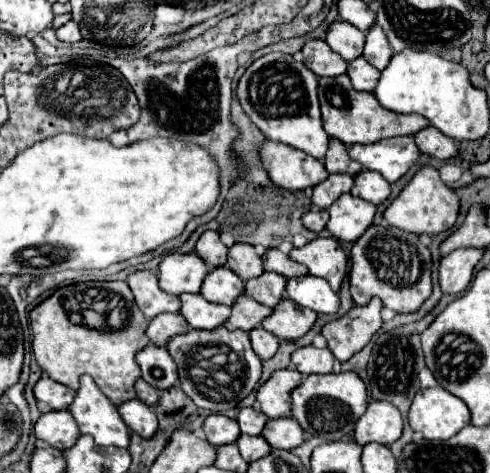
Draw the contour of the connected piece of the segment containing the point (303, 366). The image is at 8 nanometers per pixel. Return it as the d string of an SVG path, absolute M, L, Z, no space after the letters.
M303 346L291 354L291 364L301 374L329 374L333 372L333 354L327 348Z

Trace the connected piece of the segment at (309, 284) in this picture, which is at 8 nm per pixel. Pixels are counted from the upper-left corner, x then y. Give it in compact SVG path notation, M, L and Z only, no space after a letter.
M295 276L287 280L287 296L289 300L293 300L295 304L303 306L303 308L311 308L317 314L335 314L339 310L339 296L331 290L331 286L327 284L327 280L319 278L319 276Z

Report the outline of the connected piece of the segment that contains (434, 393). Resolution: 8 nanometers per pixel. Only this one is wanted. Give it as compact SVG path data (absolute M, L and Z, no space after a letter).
M441 386L419 390L409 408L409 424L427 440L447 440L471 420L467 404Z

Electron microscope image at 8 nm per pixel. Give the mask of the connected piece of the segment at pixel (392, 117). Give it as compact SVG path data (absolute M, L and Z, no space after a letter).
M325 76L319 78L319 102L321 102L321 116L323 116L323 128L331 138L341 140L343 144L371 144L383 138L393 136L409 136L429 126L429 122L419 114L397 114L387 112L371 92L359 92L351 86L349 76Z

